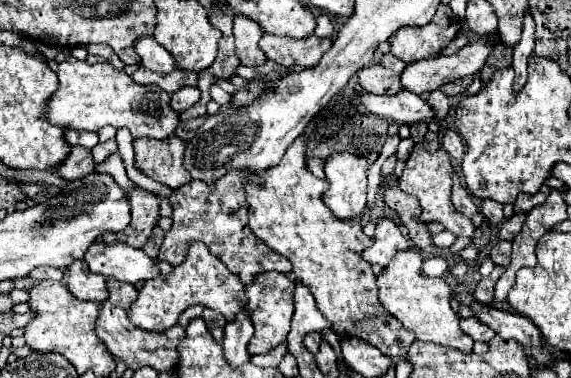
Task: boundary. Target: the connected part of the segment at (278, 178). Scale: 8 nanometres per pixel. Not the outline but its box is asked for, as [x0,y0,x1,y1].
[245,136,415,362]

